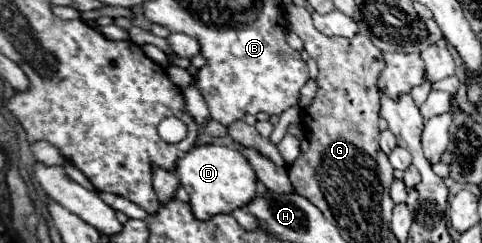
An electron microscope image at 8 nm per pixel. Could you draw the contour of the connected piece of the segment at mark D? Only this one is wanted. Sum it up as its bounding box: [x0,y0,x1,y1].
[176,145,256,219]

